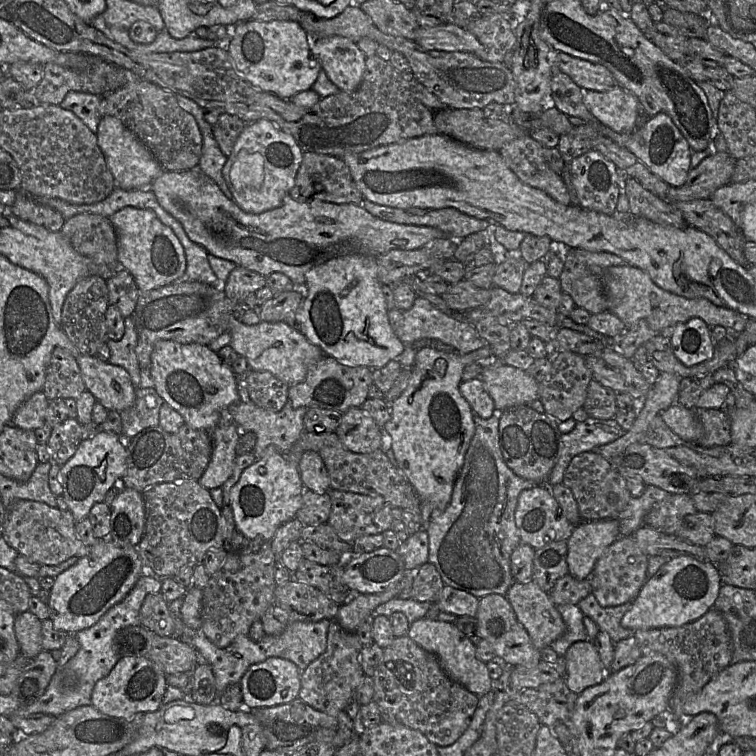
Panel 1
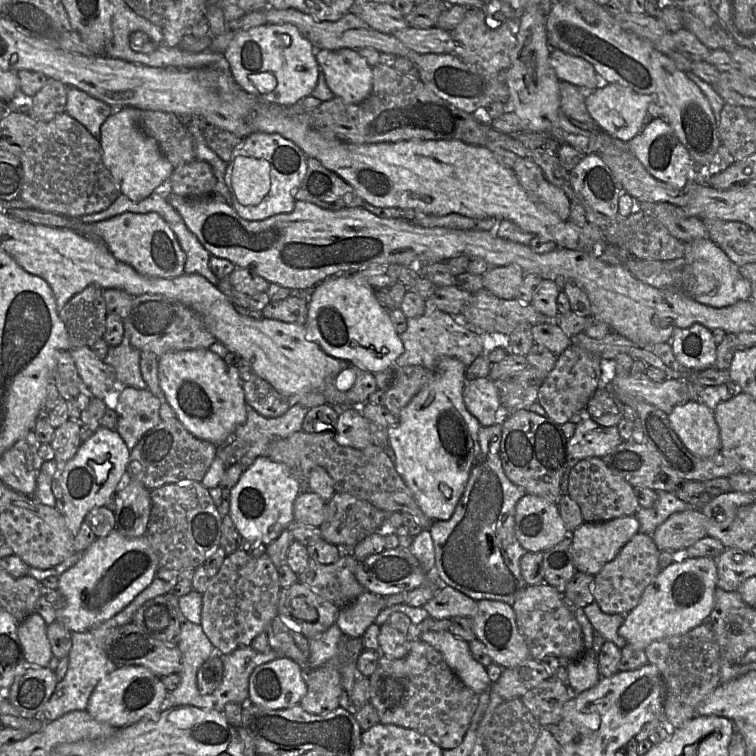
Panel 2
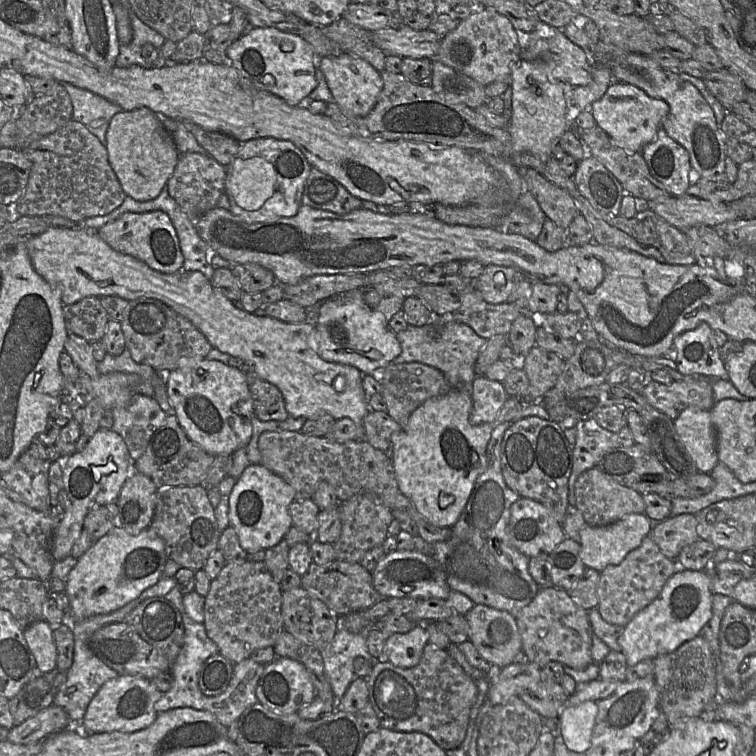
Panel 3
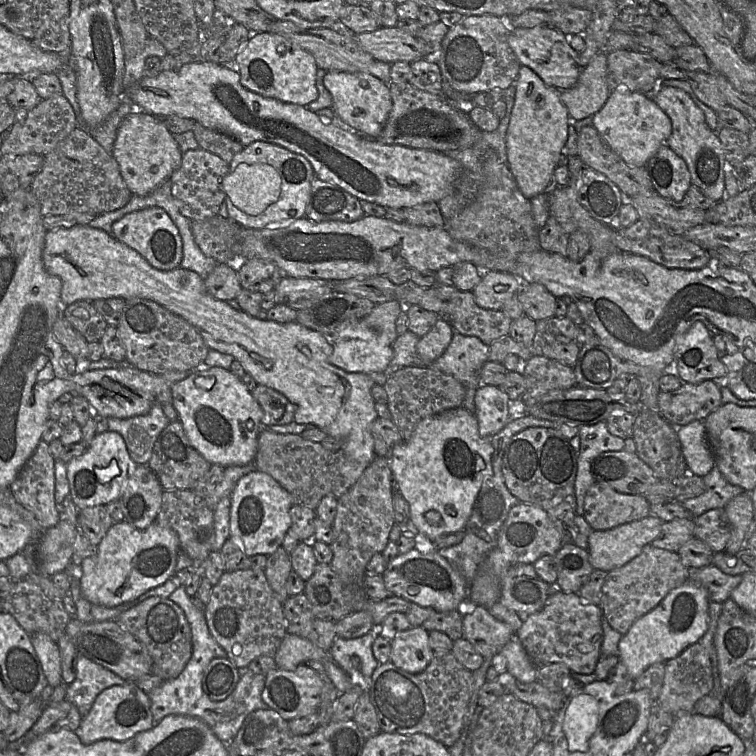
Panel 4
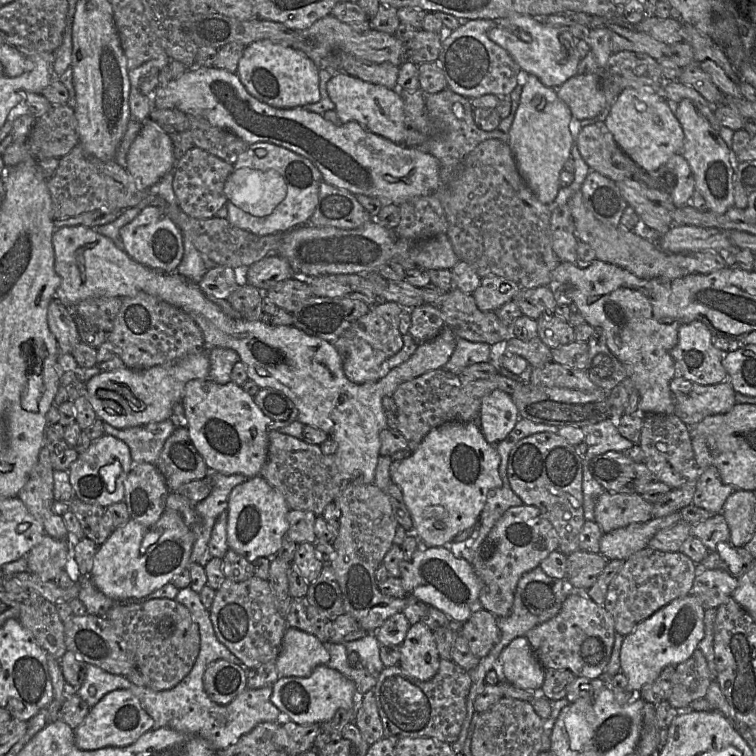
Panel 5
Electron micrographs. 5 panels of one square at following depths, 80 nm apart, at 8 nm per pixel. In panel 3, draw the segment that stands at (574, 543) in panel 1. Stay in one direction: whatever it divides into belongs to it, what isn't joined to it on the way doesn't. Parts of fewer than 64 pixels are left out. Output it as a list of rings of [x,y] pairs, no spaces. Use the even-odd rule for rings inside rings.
[[[629,514],[624,518],[605,526],[586,525],[580,531],[580,557],[587,568],[603,571],[609,565],[617,565],[626,555],[640,546],[642,540],[650,535],[653,522],[647,515]]]

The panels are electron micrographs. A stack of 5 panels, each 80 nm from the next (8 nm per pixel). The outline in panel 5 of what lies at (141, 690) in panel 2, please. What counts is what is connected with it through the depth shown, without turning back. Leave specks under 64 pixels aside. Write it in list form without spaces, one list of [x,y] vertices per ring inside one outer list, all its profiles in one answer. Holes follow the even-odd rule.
[[[117,689],[104,695],[90,708],[83,722],[75,729],[74,743],[81,750],[91,751],[105,747],[125,747],[151,730],[153,719],[143,709],[139,699],[129,690]]]

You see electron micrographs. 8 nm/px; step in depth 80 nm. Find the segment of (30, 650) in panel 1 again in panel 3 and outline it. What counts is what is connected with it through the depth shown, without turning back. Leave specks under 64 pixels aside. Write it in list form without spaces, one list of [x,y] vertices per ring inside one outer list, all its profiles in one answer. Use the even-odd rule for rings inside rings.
[[[45,619],[36,621],[23,630],[23,635],[40,671],[48,673],[56,668],[57,649],[50,624]]]

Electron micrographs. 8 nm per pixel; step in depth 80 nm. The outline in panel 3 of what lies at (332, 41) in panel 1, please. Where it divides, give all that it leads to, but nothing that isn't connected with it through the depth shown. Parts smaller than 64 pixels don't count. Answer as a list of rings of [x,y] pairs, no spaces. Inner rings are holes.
[[[349,53],[321,58],[317,56],[317,60],[333,101],[340,110],[350,117],[366,116],[375,106],[383,87],[380,73],[367,61]]]

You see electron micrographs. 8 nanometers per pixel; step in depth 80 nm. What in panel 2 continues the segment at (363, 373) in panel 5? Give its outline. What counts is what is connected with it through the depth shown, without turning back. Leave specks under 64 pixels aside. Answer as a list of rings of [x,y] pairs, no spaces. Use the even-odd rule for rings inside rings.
[[[352,274],[331,276],[312,289],[307,304],[308,336],[327,355],[349,362],[350,368],[373,374],[395,367],[404,345],[395,331],[390,310],[378,302],[373,287],[354,279]]]

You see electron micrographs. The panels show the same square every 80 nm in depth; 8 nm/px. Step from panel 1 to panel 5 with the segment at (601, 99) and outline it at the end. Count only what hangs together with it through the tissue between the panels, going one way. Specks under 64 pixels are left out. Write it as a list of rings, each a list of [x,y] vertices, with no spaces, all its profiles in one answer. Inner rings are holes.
[[[624,89],[611,107],[604,123],[619,147],[648,173],[656,171],[683,148],[683,128],[668,100],[657,92]]]

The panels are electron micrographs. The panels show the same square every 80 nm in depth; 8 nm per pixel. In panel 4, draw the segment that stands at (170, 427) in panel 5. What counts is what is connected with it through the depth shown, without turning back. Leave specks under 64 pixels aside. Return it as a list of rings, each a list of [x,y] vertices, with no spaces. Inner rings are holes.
[[[155,403],[144,415],[130,418],[108,418],[108,431],[118,432],[124,439],[130,458],[136,465],[147,465],[154,443],[171,421]]]

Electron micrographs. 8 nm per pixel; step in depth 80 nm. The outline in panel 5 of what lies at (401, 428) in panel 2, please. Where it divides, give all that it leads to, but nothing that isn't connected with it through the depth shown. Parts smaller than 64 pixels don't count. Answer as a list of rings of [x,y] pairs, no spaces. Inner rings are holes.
[[[477,421],[450,422],[432,429],[409,457],[403,460],[393,460],[390,474],[392,482],[402,492],[418,538],[428,548],[449,547],[459,533],[478,523],[488,492],[502,486],[499,465],[500,456],[497,449],[486,441]]]

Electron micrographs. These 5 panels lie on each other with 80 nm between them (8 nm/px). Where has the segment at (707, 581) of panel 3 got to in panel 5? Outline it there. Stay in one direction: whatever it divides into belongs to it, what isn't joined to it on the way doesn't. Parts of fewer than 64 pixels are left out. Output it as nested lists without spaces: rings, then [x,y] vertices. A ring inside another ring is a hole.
[[[689,594],[671,601],[640,622],[629,635],[625,636],[620,652],[621,672],[624,673],[628,680],[628,685],[625,689],[640,691],[644,685],[654,682],[665,667],[675,667],[690,658],[705,636],[705,611],[698,598],[693,594]]]

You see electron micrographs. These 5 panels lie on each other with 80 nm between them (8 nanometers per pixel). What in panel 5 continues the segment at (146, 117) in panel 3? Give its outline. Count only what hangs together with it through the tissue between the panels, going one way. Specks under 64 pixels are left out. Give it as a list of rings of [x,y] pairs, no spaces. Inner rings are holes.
[[[146,120],[133,140],[126,157],[126,170],[143,188],[150,189],[169,171],[177,160],[171,137],[155,121]]]

